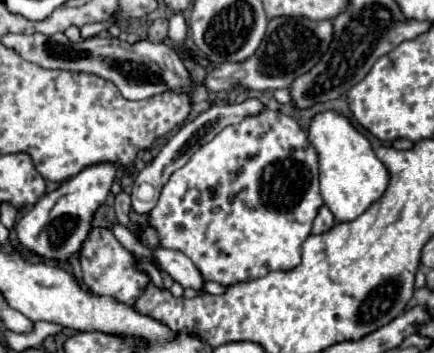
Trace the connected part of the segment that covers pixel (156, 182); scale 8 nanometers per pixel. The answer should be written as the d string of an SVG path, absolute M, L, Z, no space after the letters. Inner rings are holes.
M246 100L242 104L220 104L220 106L210 106L206 112L202 112L198 118L194 118L192 122L186 122L168 142L166 146L158 152L158 156L146 164L146 168L142 172L138 172L138 176L134 178L134 188L132 188L132 208L136 214L144 214L148 216L148 212L156 206L156 200L162 192L162 186L168 182L168 176L172 176L172 172L180 170L188 160L190 156L200 148L204 146L206 142L210 142L224 126L228 124L236 124L240 122L244 116L250 116L250 114L258 114L260 110L264 110L264 106L258 102L258 100Z

